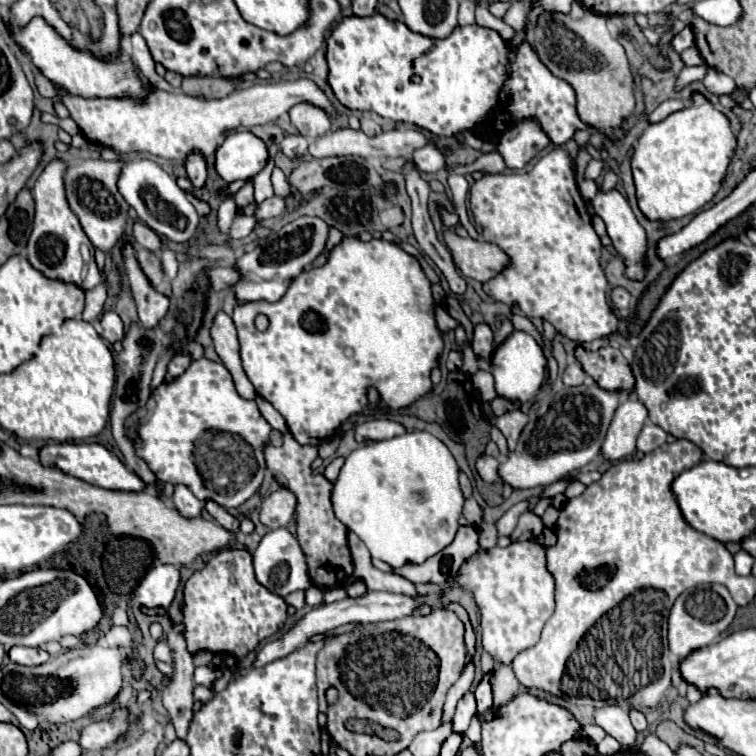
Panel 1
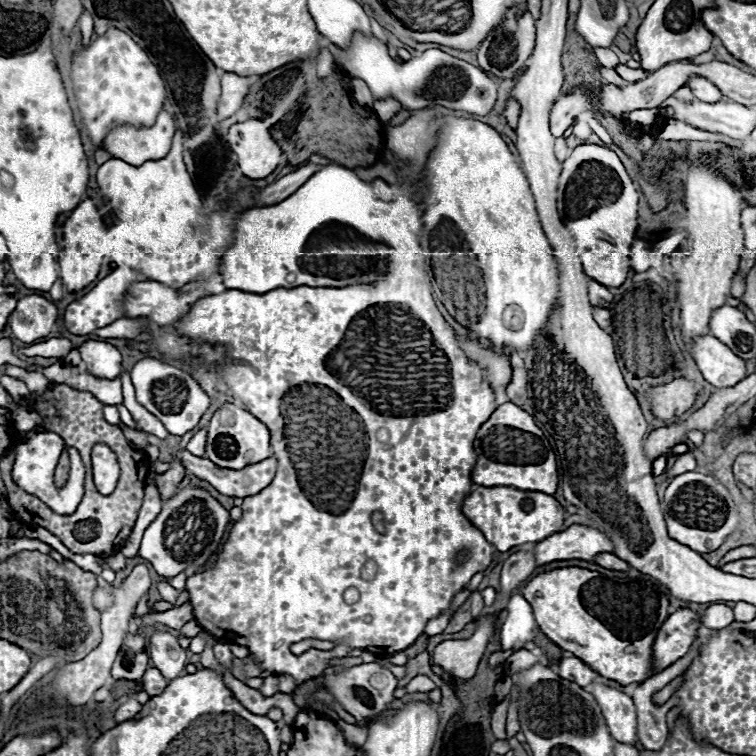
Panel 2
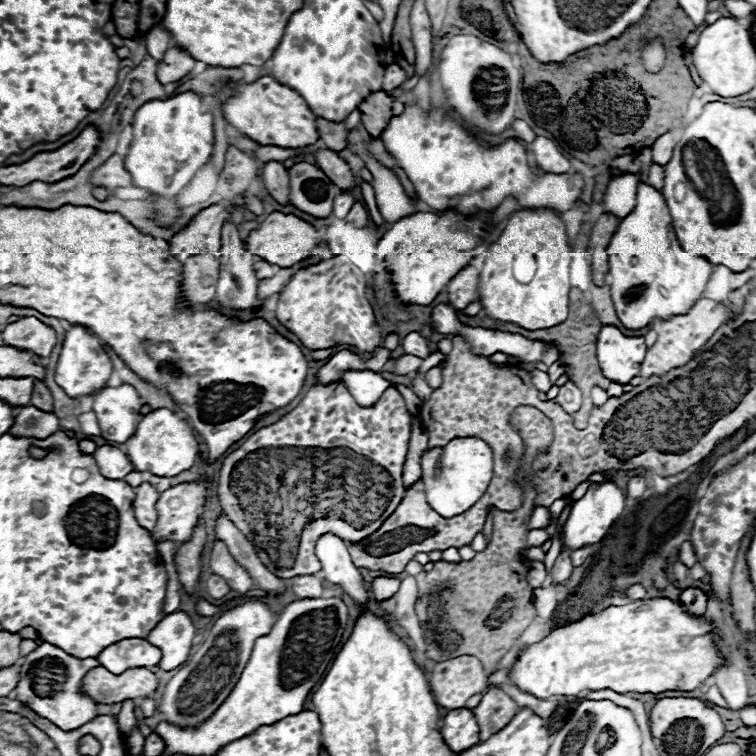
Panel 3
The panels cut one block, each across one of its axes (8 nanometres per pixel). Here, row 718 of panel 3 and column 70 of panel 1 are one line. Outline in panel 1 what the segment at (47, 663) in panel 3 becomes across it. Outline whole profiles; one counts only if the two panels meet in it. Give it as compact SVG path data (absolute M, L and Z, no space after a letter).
M34 18L26 28L12 30L14 40L24 48L24 52L32 58L32 64L42 70L46 78L50 78L56 86L66 88L70 94L86 96L86 98L112 98L112 96L132 96L142 98L148 94L148 88L144 86L144 80L138 74L138 68L134 66L132 58L120 50L114 60L102 62L98 58L92 58L88 52L76 52L70 48L70 44L54 32L42 18Z

